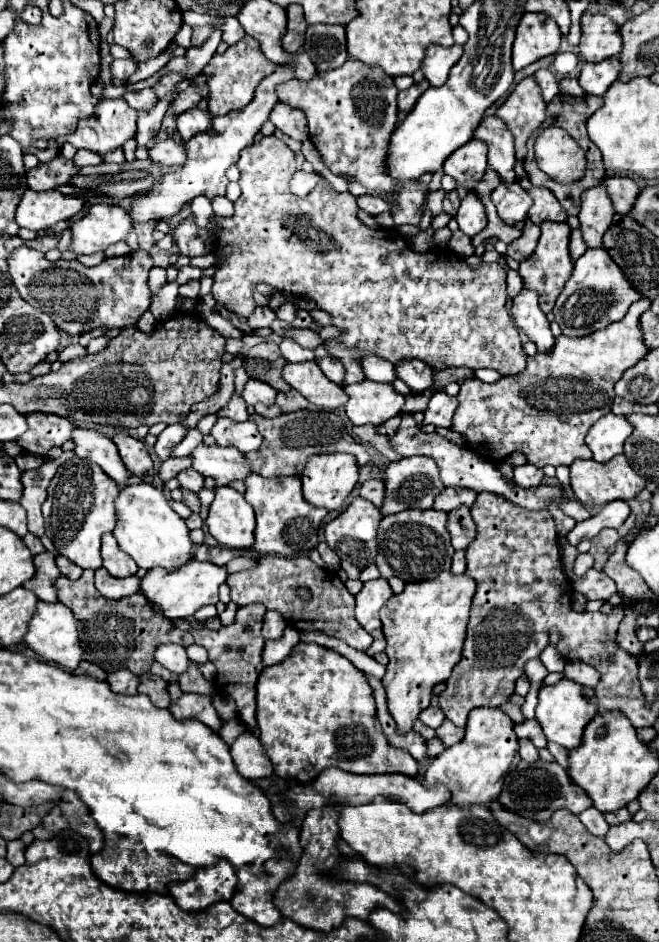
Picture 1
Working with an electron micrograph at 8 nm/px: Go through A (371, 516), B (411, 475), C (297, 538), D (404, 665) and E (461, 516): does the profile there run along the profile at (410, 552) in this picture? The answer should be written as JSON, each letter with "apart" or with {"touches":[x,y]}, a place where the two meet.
{"A":{"touches":[376,540]},"B":{"touches":[408,508]},"C":"apart","D":{"touches":[428,579]},"E":{"touches":[449,533]}}

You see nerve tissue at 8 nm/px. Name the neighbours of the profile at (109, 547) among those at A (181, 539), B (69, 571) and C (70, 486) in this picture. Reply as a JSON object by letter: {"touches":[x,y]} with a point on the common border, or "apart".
{"A":{"touches":[124,551]},"B":"apart","C":{"touches":[100,547]}}

